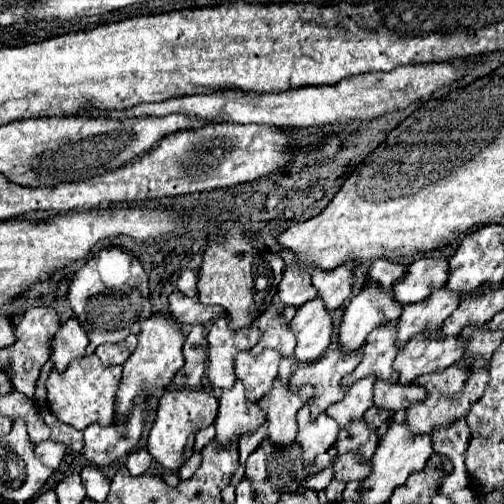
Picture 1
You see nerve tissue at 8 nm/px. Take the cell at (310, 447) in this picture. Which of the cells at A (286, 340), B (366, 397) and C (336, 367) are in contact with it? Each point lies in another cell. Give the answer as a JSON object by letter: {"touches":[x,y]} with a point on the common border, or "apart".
{"A":"apart","B":{"touches":[334,419]},"C":{"touches":[310,411]}}

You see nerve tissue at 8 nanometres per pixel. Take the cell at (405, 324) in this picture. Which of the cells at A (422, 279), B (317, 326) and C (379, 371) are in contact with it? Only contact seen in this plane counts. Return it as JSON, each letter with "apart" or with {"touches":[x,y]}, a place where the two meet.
{"A":{"touches":[426,297]},"B":"apart","C":{"touches":[396,335]}}

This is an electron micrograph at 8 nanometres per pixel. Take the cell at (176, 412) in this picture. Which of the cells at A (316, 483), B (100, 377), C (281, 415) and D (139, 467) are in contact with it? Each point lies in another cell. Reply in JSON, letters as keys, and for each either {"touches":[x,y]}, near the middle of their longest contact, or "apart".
{"A":"apart","B":"apart","C":"apart","D":{"touches":[149,452]}}

